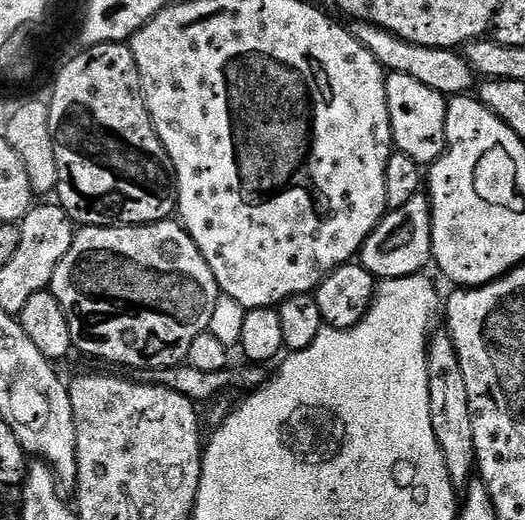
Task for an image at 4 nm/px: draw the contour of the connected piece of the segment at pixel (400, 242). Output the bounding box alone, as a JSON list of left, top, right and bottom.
[360,195,434,279]

